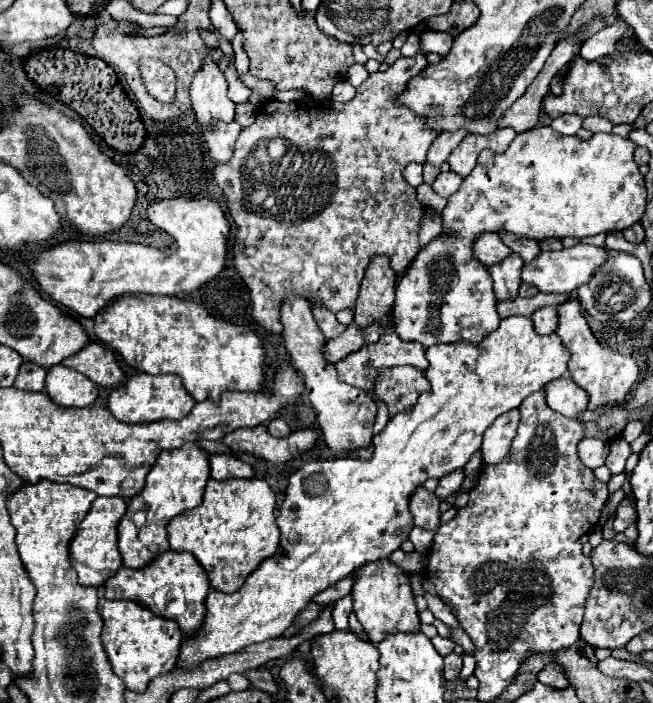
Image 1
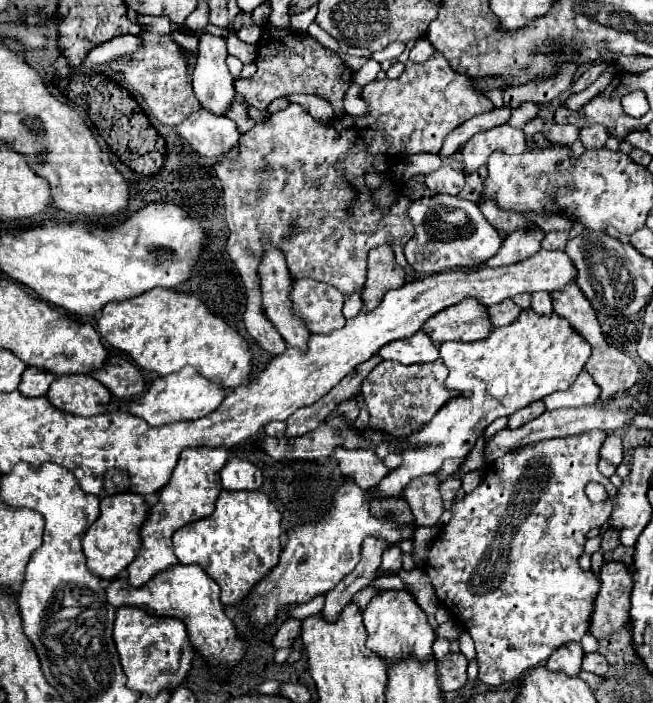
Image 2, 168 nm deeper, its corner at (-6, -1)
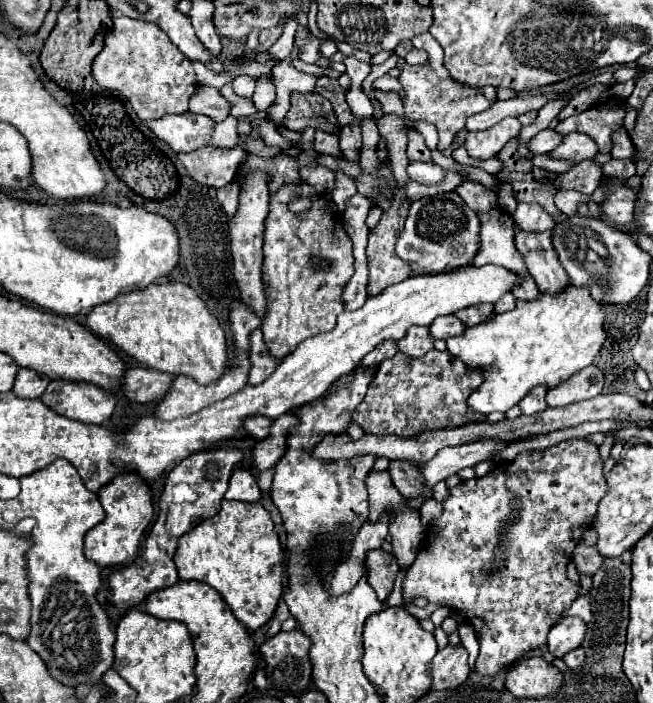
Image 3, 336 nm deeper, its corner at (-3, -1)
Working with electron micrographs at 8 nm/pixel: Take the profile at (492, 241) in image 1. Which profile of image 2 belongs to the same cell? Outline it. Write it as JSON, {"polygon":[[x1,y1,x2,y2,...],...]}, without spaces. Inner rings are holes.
{"polygon":[[436,193,412,201,408,215,414,225,414,237,406,243,404,257,416,273,432,275,454,267,480,267,502,247,498,231,484,219,482,211,472,201]]}

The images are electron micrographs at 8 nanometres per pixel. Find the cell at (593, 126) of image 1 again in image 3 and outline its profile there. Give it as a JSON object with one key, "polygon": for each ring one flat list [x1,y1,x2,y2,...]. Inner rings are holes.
{"polygon":[[569,133,569,135,565,135,563,143,555,151,551,151,551,155,581,163,583,159,595,157,597,151,599,151,597,143,591,137,587,137,583,133]]}

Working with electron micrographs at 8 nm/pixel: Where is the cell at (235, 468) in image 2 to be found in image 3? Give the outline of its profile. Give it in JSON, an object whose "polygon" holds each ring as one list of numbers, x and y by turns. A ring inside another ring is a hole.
{"polygon":[[233,469,229,487,225,491,225,499,237,499,237,501,259,501,261,489,255,481,255,477,247,469]]}

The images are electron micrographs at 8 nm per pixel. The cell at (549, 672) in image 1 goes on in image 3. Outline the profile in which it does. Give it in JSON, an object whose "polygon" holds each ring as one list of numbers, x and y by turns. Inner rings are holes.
{"polygon":[[565,617,563,623,555,625,549,631,549,639,547,639,549,653,553,657,563,659,569,651,577,649,583,643,585,633,587,633,587,627,585,627,585,623,581,619,577,619,577,617]]}

